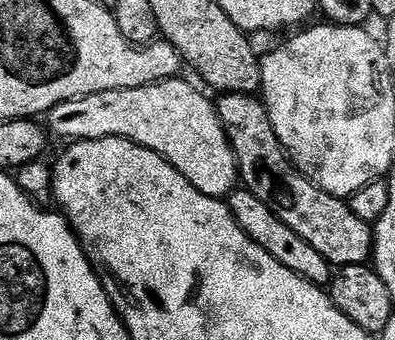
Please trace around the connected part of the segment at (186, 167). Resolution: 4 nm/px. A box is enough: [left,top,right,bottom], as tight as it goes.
[45,77,333,288]

